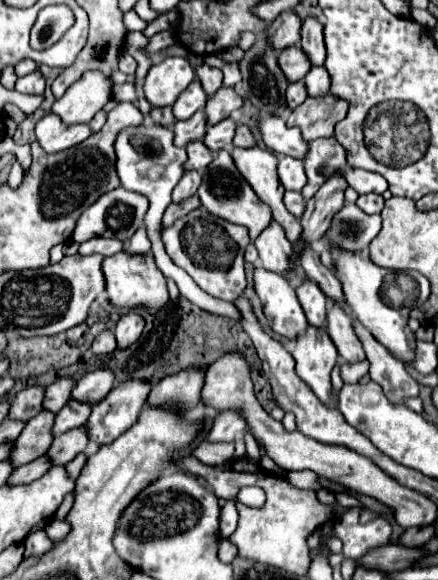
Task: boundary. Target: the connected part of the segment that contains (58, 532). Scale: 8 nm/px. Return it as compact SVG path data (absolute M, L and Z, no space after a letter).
M53 518L53 520L47 524L47 528L45 528L47 536L55 543L59 542L59 540L67 534L67 530L69 530L69 526L67 526L63 520L57 518Z

